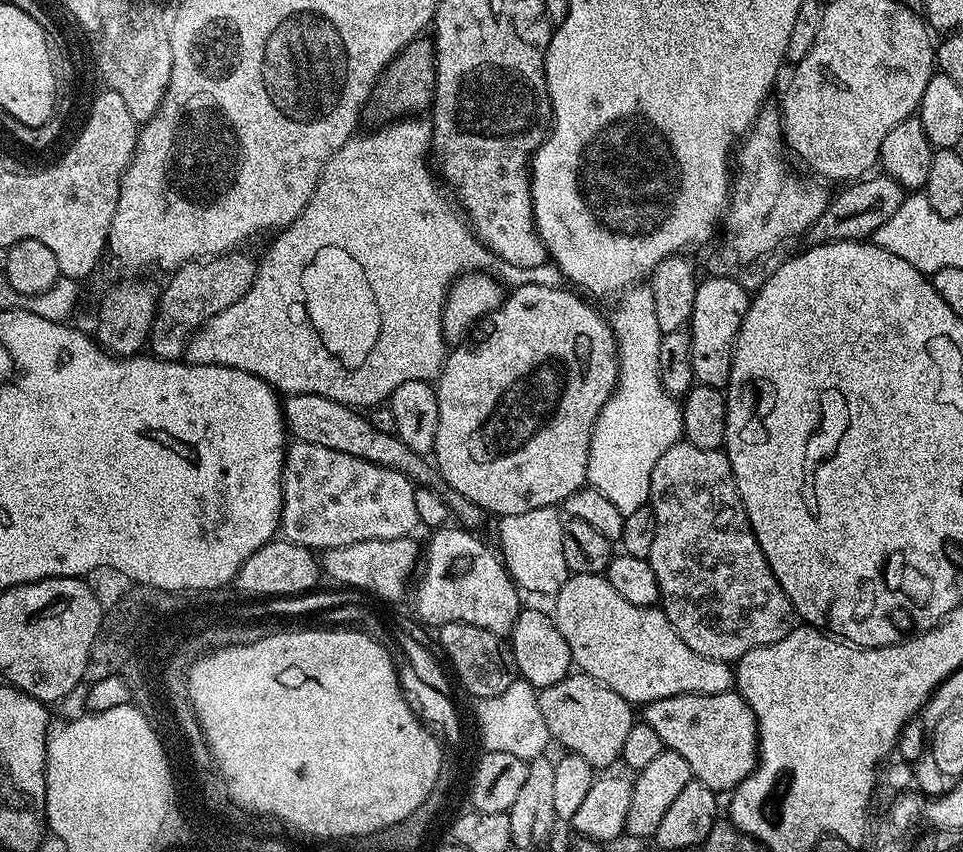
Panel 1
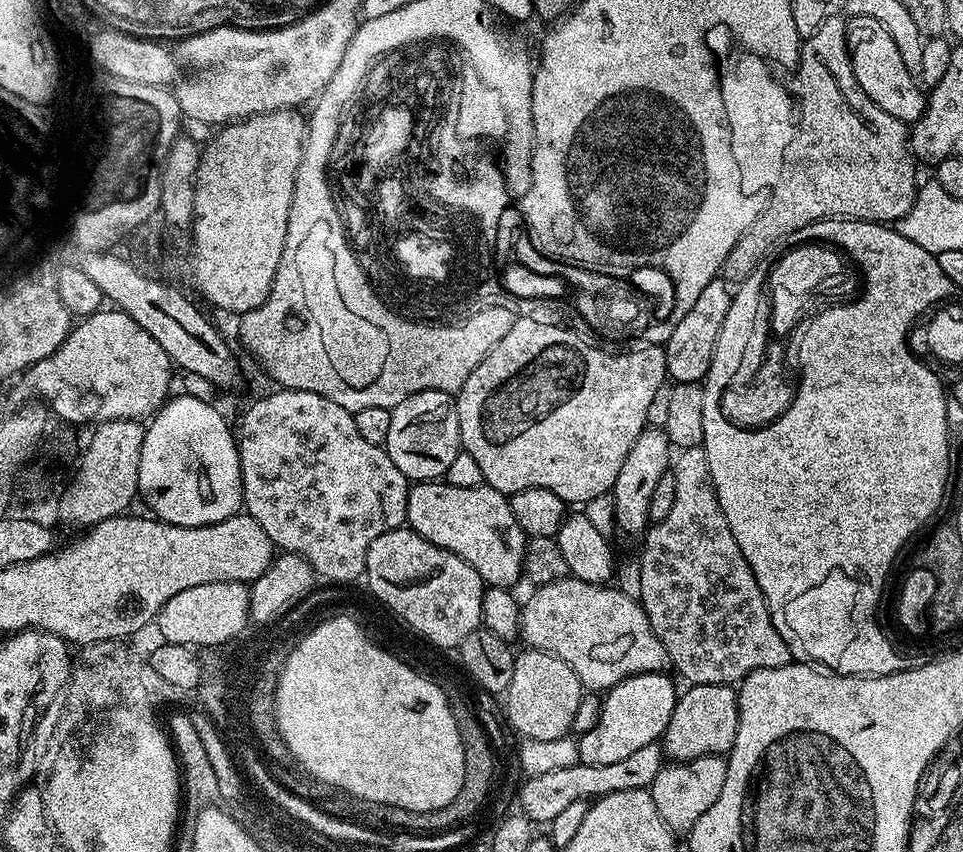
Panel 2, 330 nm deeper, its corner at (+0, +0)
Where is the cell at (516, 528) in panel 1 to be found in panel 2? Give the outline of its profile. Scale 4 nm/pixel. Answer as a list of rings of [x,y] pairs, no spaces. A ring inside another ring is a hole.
[[[416,482],[408,489],[406,524],[434,546],[458,554],[484,580],[489,588],[511,589],[524,575],[524,554],[529,537],[525,536],[518,518],[514,518],[509,497],[487,486],[462,490],[443,482]]]

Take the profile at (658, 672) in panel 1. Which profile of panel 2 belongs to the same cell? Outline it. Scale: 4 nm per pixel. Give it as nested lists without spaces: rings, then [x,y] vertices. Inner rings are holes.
[[[569,575],[558,582],[539,585],[536,592],[527,601],[523,601],[520,610],[520,636],[528,648],[537,648],[540,652],[553,652],[566,666],[578,674],[580,683],[588,690],[609,690],[616,684],[643,672],[664,672],[670,661],[666,646],[654,634],[650,618],[644,613],[639,600],[626,598],[619,587],[602,584],[587,584],[577,576]]]

